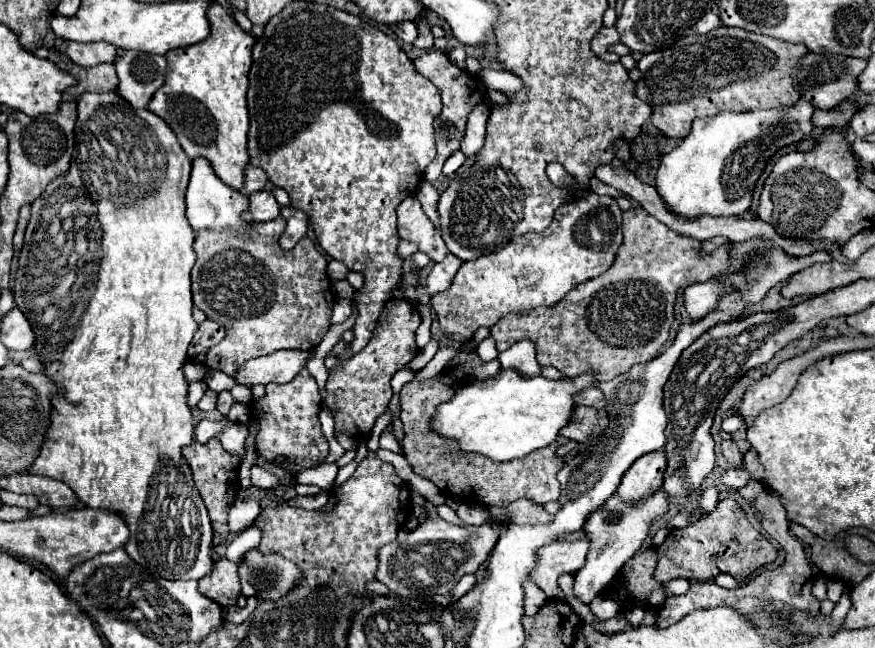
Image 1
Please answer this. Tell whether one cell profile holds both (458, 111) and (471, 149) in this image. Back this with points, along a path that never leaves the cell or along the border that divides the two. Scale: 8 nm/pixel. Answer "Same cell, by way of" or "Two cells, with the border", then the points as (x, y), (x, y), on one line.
Two cells, with the border (461, 149), (461, 139), (465, 134), (468, 116), (476, 104), (485, 100)

